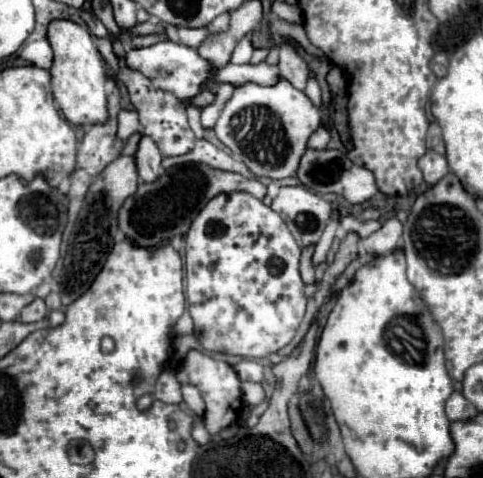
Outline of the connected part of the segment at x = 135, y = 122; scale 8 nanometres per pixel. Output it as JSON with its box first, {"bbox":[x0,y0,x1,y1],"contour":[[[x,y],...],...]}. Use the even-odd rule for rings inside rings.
{"bbox":[117,111,139,141],"contour":[[[119,111],[119,115],[117,115],[117,137],[127,141],[137,131],[139,131],[139,119],[137,119],[135,111]]]}

